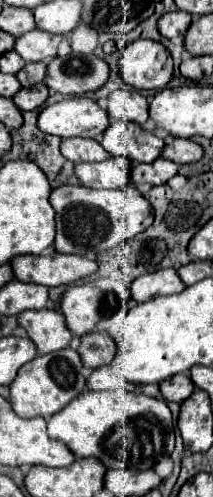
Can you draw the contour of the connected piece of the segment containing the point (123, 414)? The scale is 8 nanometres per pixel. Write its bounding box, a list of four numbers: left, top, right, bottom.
[48,390,174,470]

